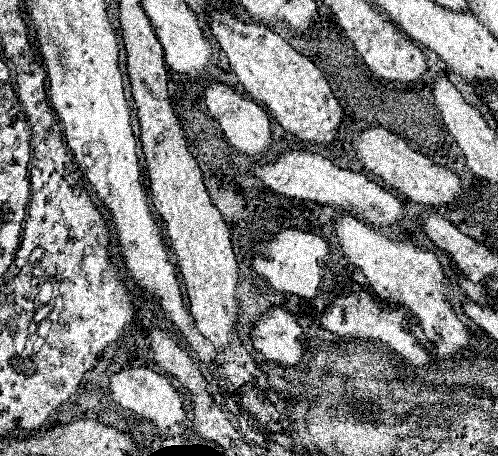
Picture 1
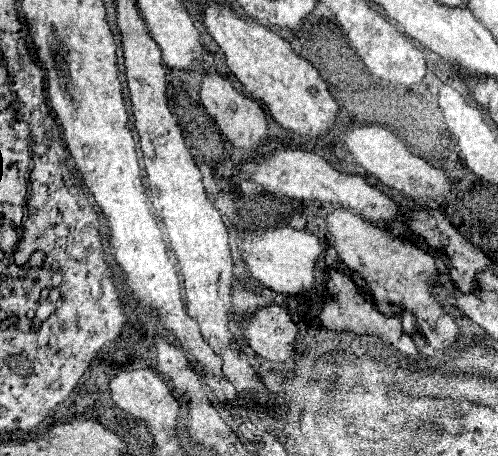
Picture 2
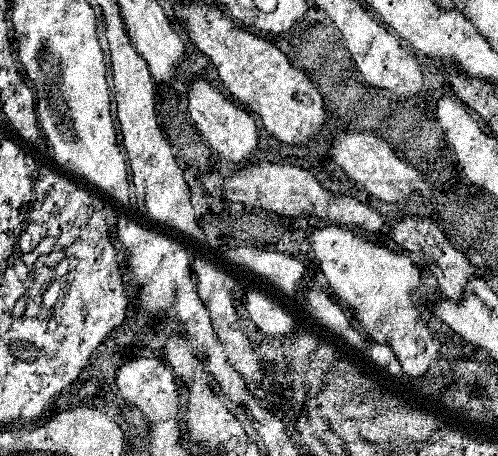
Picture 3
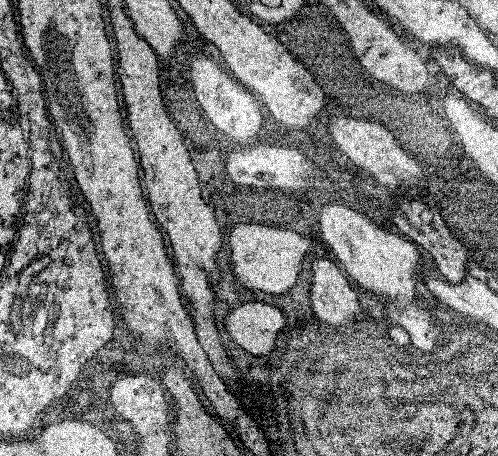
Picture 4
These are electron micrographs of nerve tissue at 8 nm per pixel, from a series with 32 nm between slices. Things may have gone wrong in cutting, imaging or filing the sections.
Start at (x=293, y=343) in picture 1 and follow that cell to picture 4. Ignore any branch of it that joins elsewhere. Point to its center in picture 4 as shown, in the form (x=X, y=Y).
(x=257, y=327)

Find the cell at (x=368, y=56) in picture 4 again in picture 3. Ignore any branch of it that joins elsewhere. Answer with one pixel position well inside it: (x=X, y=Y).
(x=378, y=54)

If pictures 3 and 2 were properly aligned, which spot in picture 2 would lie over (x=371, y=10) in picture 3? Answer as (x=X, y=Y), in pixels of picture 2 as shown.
(x=374, y=5)

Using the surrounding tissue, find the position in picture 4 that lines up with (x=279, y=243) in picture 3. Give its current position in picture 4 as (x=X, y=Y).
(x=290, y=220)

